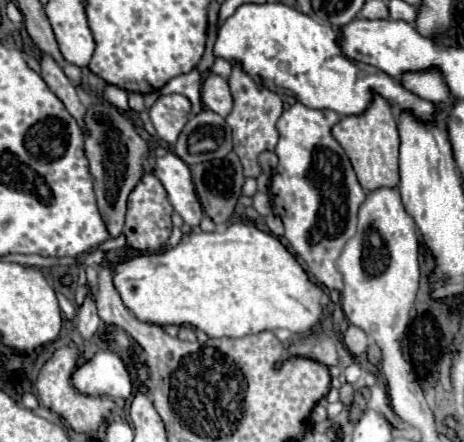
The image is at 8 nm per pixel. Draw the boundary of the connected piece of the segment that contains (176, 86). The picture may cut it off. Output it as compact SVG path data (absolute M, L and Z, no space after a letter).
M195 69L187 75L179 75L175 79L171 79L163 89L161 93L163 95L169 95L169 93L181 93L185 95L189 101L191 101L191 107L193 107L193 115L197 115L203 107L201 107L201 97L199 97L199 91L201 91L201 73Z

